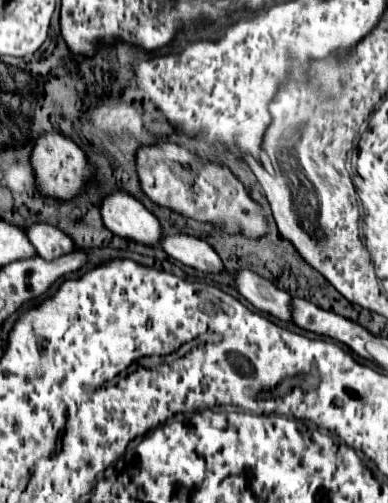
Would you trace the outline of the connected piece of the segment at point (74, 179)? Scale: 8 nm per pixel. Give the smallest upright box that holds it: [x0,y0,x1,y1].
[31,134,93,200]

